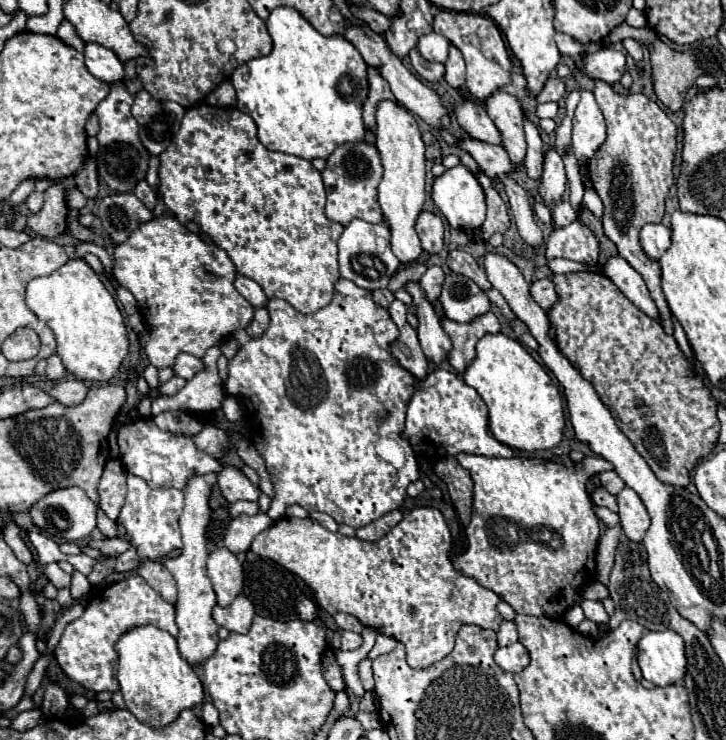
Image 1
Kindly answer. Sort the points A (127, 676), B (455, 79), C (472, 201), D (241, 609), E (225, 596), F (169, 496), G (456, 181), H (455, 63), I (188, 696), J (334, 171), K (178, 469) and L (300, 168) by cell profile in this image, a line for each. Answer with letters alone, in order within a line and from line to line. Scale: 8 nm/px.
A I
B H
C G
D
E
F
J
K
L

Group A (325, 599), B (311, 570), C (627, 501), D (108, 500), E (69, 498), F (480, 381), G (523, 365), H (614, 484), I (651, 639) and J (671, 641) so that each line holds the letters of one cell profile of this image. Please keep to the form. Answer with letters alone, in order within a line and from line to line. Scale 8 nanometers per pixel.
A B
C
D
E
F G
H
I J

